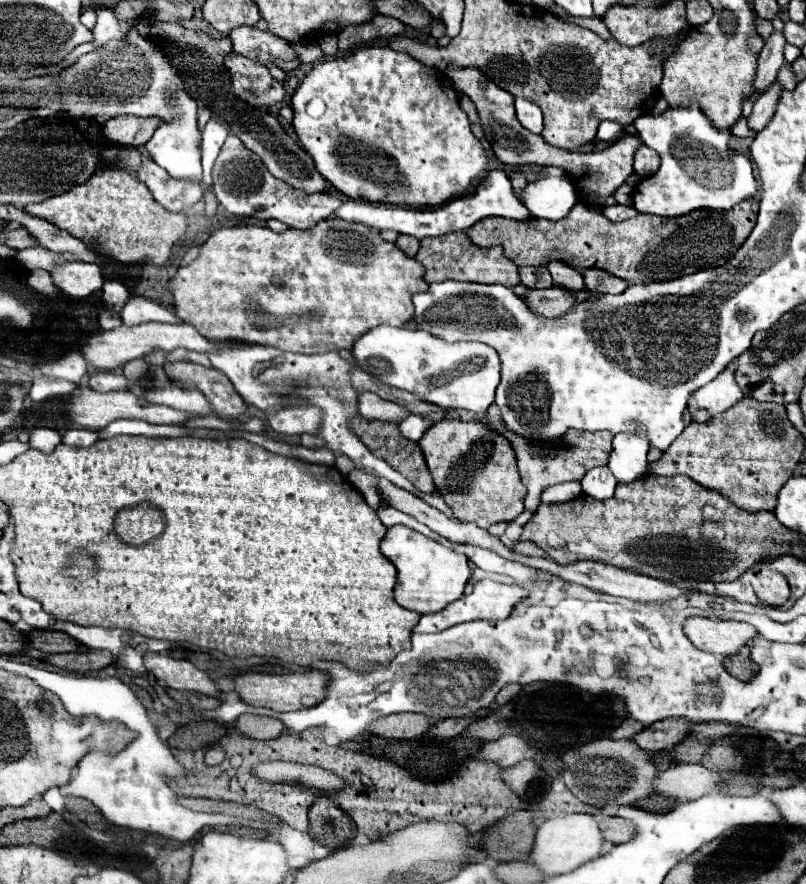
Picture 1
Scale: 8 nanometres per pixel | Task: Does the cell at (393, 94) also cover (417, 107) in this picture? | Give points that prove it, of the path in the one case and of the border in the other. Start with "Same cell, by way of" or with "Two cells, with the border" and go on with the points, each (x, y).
Same cell, by way of (404, 112)

